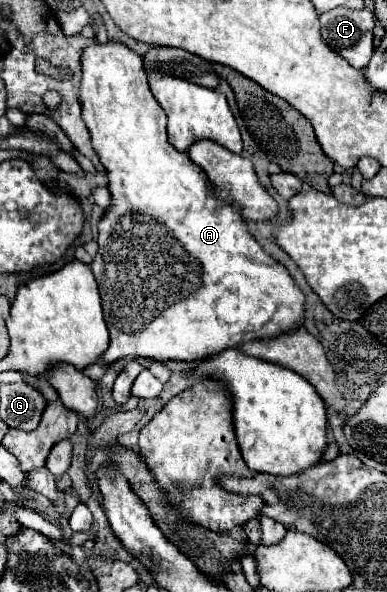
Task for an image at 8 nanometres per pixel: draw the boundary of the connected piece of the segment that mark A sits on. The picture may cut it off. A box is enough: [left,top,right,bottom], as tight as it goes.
[79,43,303,365]

